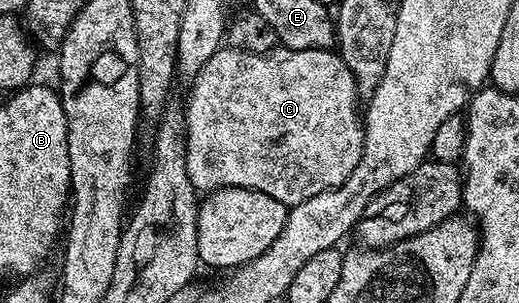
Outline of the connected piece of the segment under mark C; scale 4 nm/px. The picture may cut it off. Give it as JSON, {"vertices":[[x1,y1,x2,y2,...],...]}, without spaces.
{"vertices":[[222,49,203,65,203,69,192,80,193,89,189,93,189,101,185,106,185,164,187,165,187,177,191,177,191,185,199,193,218,191,224,187,242,187,243,189,255,189,259,193,267,193,267,197,275,197,275,201,284,203,286,208,299,205,307,201,307,197,315,197,315,193,323,193,343,185,347,177,351,177,351,169,359,165,359,157,363,153,363,141,365,140,365,128,359,118,357,102,359,96,355,77,351,69,341,60,336,50,330,49,274,49,267,55,252,55,250,51,236,49]]}

